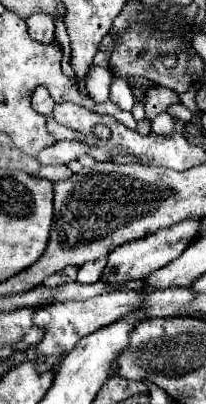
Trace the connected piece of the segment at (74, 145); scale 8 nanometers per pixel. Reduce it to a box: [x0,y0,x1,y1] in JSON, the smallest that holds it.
[37,140,93,166]

